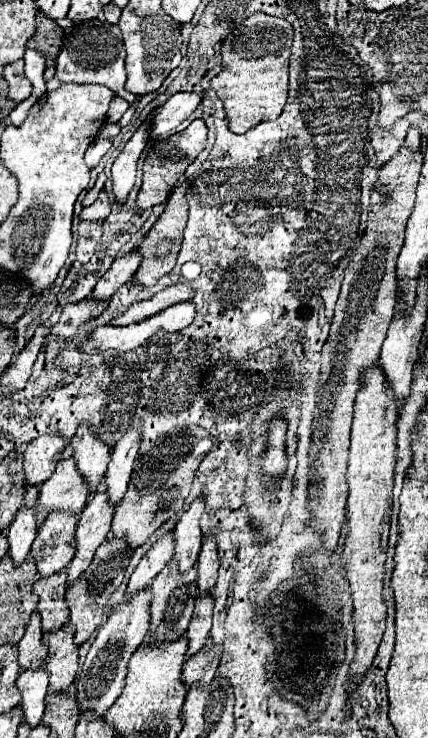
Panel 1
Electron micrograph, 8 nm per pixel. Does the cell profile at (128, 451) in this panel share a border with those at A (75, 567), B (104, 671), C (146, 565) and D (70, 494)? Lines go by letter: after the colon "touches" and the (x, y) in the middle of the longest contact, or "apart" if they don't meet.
A: touches (109, 497)
B: apart
C: apart
D: apart

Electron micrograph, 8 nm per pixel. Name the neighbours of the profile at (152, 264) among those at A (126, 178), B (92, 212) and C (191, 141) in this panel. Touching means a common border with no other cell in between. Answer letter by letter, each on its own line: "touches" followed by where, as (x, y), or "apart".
A: apart
B: apart
C: touches (173, 188)

